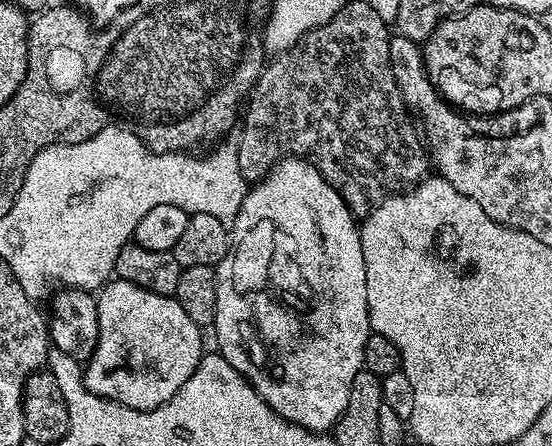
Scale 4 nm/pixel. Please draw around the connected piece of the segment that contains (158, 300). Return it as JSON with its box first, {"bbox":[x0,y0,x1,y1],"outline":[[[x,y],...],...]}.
{"bbox":[84,280,203,410],"outline":[[[113,280],[108,283],[96,295],[97,311],[99,312],[99,340],[95,352],[91,355],[87,365],[84,367],[85,386],[91,394],[97,394],[100,398],[109,398],[113,402],[119,403],[132,410],[154,410],[163,405],[167,400],[171,400],[171,396],[175,396],[175,392],[179,392],[179,388],[183,388],[183,384],[187,384],[187,380],[197,371],[203,357],[203,349],[201,350],[201,334],[202,327],[195,324],[195,320],[191,320],[191,316],[187,316],[187,312],[183,312],[183,308],[179,308],[176,297],[168,294],[156,294],[150,290],[139,288],[130,282],[122,282]]]}

